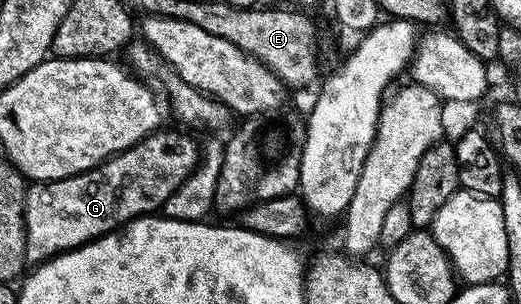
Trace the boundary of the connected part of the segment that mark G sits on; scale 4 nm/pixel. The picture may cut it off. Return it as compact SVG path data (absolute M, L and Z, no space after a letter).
M160 128L146 135L139 143L98 163L96 167L53 182L37 182L27 187L25 196L25 256L32 264L47 262L68 250L77 250L95 238L102 238L112 230L142 218L146 214L156 214L166 200L175 192L198 165L198 142L179 134L176 130Z

